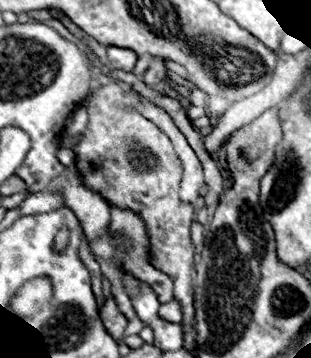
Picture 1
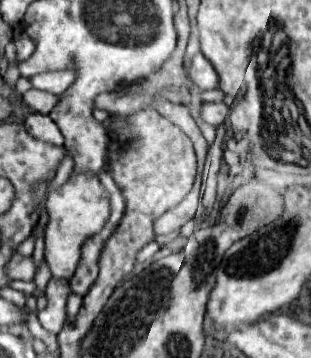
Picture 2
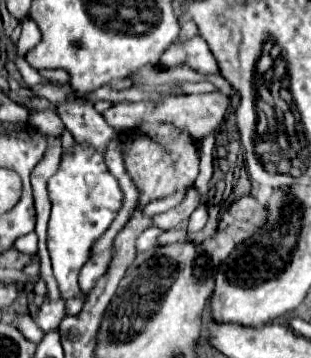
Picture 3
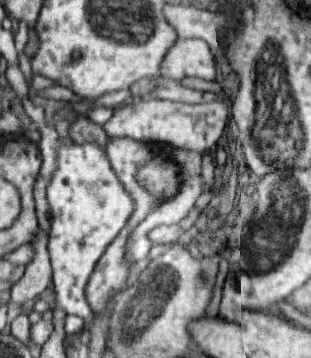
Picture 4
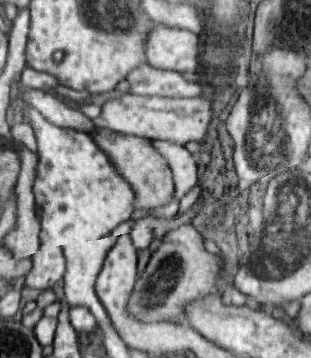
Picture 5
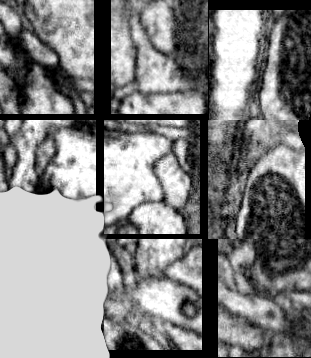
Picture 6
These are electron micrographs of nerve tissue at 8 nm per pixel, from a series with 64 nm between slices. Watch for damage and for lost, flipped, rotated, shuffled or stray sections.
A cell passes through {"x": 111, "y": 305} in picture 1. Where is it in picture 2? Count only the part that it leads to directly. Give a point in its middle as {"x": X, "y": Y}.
{"x": 20, "y": 268}

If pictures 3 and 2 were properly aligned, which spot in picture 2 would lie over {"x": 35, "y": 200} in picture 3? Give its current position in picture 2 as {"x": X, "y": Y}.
{"x": 31, "y": 210}

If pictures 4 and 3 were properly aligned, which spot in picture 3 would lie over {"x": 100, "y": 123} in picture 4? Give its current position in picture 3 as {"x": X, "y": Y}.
{"x": 98, "y": 114}

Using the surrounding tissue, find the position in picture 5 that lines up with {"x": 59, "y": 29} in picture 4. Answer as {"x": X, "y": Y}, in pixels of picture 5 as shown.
{"x": 47, "y": 23}

